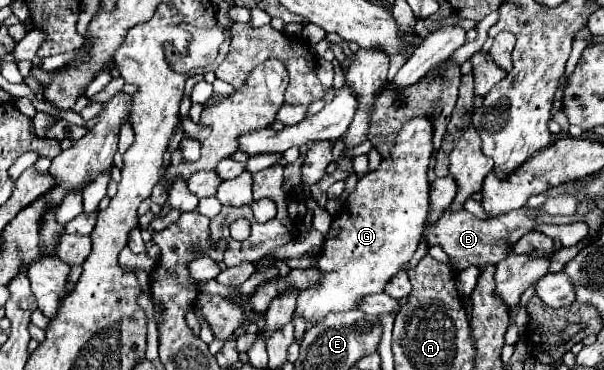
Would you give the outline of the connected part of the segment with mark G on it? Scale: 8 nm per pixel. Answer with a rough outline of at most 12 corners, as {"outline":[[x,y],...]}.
{"outline":[[407,121],[325,237],[293,319],[381,293],[421,243],[433,125]]}

